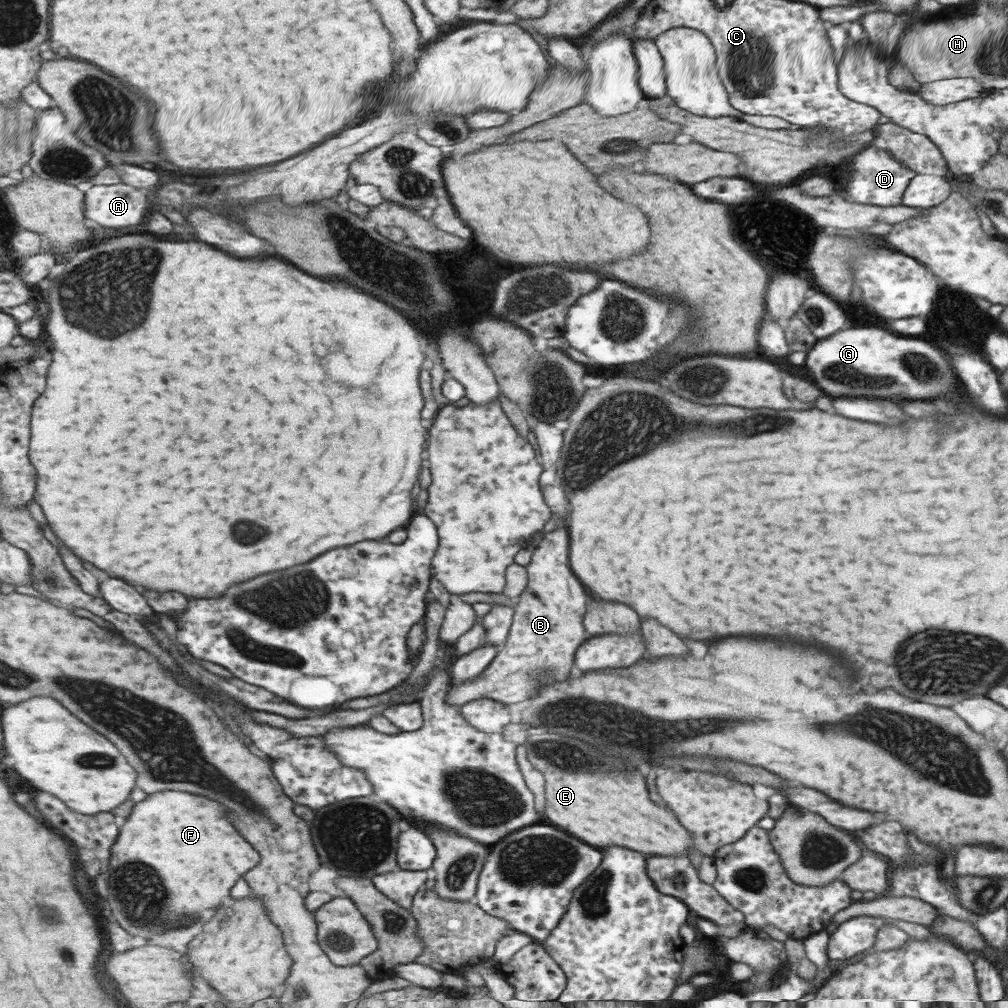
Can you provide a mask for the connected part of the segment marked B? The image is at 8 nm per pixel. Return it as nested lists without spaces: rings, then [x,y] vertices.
[[[561,526],[542,537],[529,563],[524,566],[527,584],[511,608],[513,615],[505,642],[497,648],[495,657],[479,676],[451,687],[445,703],[459,708],[469,701],[484,698],[513,704],[535,694],[539,686],[561,682],[569,677],[573,654],[587,638],[583,618],[587,596],[572,565],[568,530]]]

